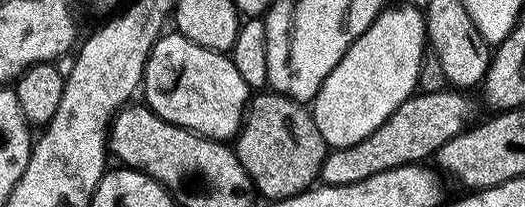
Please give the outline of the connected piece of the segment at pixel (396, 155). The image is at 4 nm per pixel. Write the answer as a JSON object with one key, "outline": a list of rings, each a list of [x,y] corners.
{"outline":[[[444,89],[441,93],[414,95],[383,126],[359,145],[332,150],[321,170],[322,182],[329,187],[358,184],[368,177],[391,169],[419,165],[436,156],[439,149],[462,134],[472,122],[473,107],[462,92]]]}

